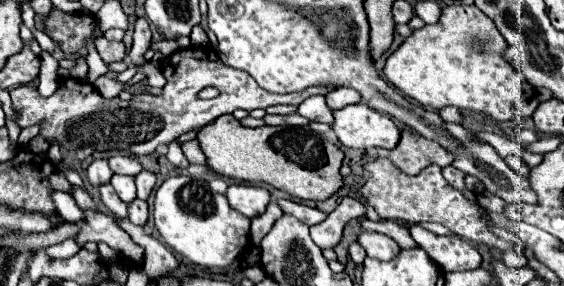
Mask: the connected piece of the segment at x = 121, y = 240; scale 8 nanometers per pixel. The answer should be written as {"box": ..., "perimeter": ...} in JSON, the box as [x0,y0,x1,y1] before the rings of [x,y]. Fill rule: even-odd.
{"box":[74,210,144,264],"perimeter":[[[84,210],[84,216],[86,218],[78,222],[80,232],[74,236],[80,248],[84,248],[86,242],[96,242],[96,244],[104,242],[124,260],[130,260],[134,264],[142,262],[144,248],[134,244],[132,238],[114,222],[112,216],[102,214],[100,210]]]}

